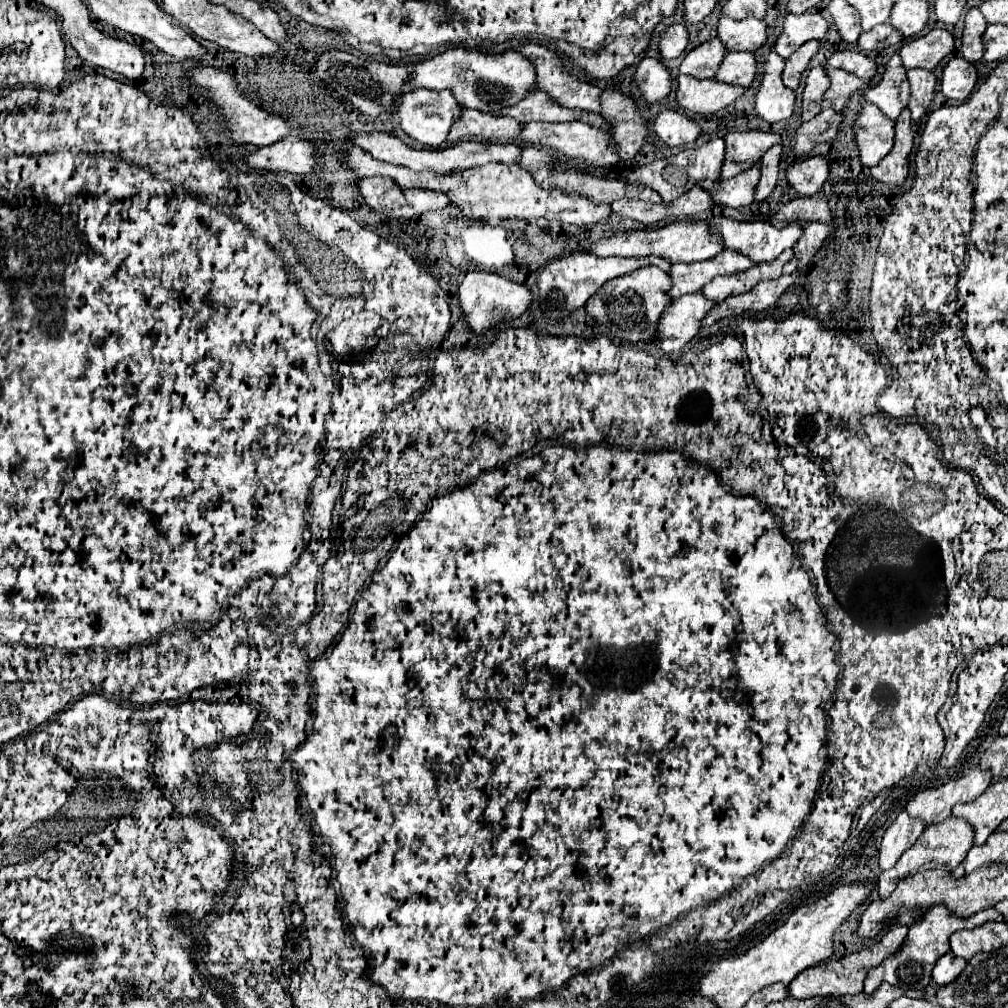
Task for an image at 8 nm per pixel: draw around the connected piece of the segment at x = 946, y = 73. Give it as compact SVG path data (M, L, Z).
M953 57L947 61L941 75L941 93L955 101L965 101L977 83L977 69L963 57Z

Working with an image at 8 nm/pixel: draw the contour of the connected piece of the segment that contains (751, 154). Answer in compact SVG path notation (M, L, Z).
M743 131L743 133L729 133L725 137L725 161L721 167L719 181L739 175L741 171L755 165L761 155L781 141L775 133L765 131Z

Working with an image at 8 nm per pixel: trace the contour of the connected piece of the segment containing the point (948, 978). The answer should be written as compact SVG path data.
M943 955L937 963L935 963L935 969L933 969L933 977L935 977L935 983L939 987L945 987L949 983L953 983L953 979L957 979L957 975L961 975L961 971L965 969L967 961L965 959L959 959L955 955Z

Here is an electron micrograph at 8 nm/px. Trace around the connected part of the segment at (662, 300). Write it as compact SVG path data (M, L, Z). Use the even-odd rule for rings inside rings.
M641 267L641 271L633 271L633 275L621 275L605 283L605 287L601 287L601 291L587 301L585 311L595 319L597 325L609 327L619 339L627 337L631 343L649 343L655 337L659 315L671 303L665 293L669 287L671 283L665 271L659 267Z

